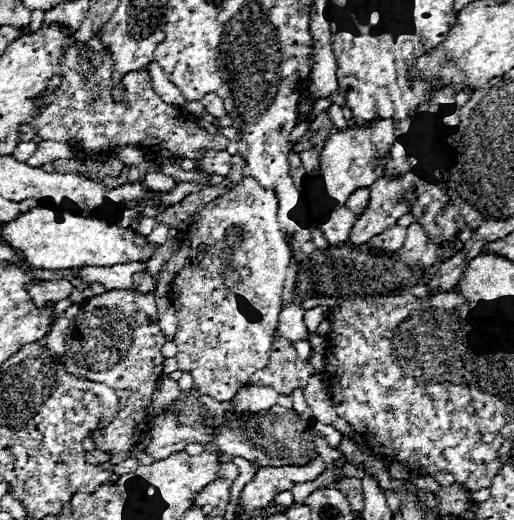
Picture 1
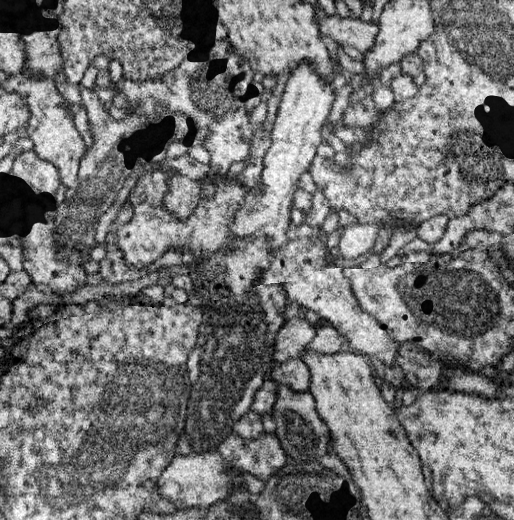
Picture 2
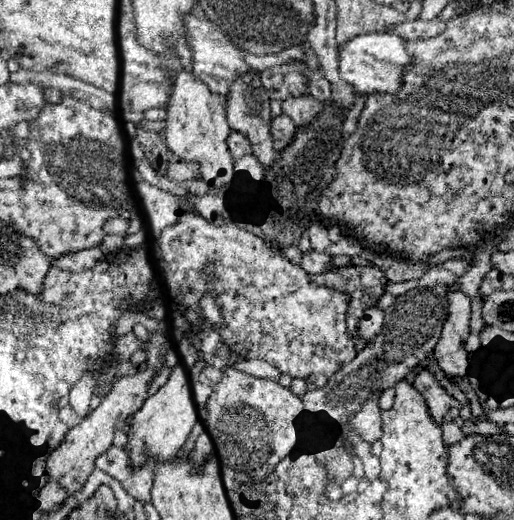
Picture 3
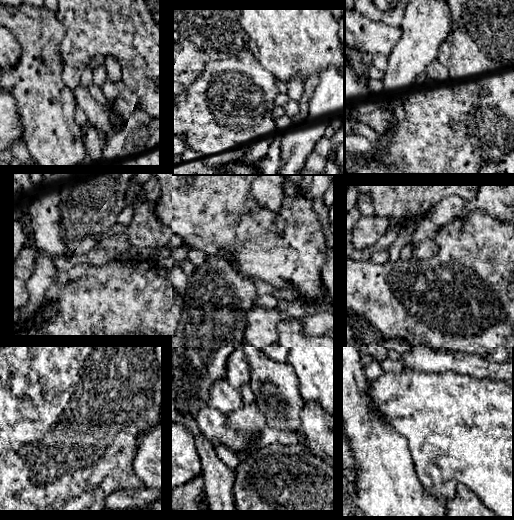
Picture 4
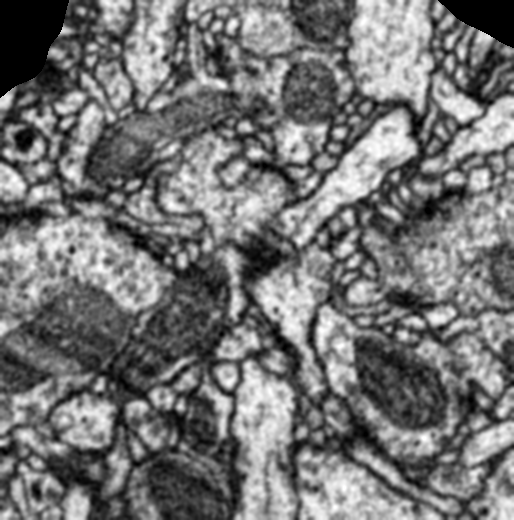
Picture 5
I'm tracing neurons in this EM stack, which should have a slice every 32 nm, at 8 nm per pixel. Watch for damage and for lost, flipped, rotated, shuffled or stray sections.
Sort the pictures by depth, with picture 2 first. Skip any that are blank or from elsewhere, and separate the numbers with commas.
2, 5, 4, 3, 1

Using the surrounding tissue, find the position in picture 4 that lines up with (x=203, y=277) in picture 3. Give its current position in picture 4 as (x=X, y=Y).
(x=281, y=222)

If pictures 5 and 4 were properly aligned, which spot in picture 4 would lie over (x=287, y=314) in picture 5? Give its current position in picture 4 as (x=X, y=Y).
(x=298, y=277)

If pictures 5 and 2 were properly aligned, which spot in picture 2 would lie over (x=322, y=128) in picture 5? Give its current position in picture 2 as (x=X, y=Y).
(x=242, y=116)

